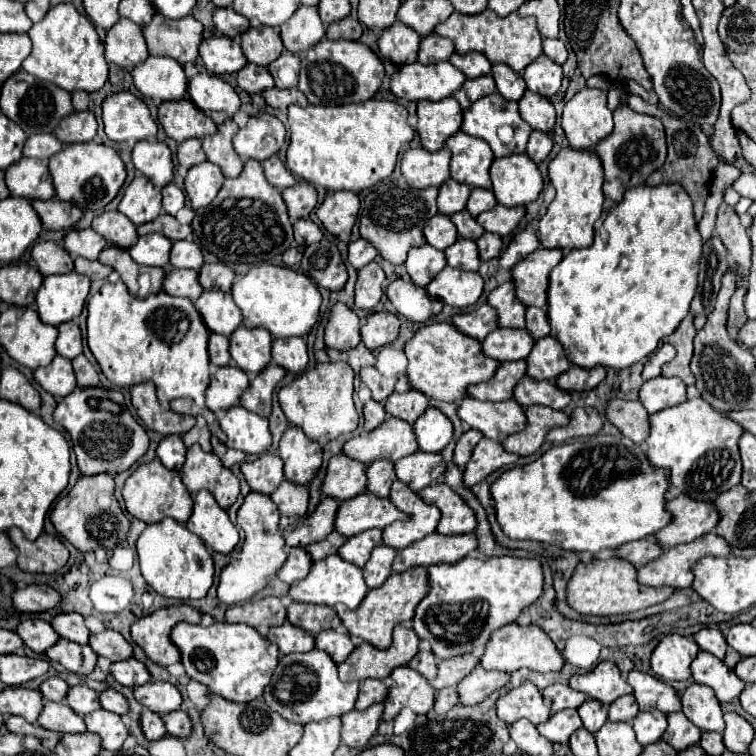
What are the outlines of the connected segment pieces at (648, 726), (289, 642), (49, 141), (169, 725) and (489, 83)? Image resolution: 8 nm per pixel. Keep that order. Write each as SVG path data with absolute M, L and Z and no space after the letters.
M647 710L639 712L633 720L633 730L637 734L637 740L641 746L657 742L667 728L667 718L659 710Z
M285 622L283 626L271 628L265 636L269 642L277 644L281 654L293 654L293 652L309 652L315 646L315 638L309 636L309 632Z
M33 134L27 138L25 148L23 148L23 156L29 158L39 158L39 160L47 160L53 154L61 152L63 144L59 142L59 138L55 134Z
M183 710L163 714L161 718L163 718L167 734L177 736L177 738L187 738L191 734L191 720L189 720L189 716Z
M487 74L473 80L465 80L465 84L453 92L453 98L461 104L463 110L467 110L475 100L489 96L493 92L495 92L495 82L493 82L493 76Z

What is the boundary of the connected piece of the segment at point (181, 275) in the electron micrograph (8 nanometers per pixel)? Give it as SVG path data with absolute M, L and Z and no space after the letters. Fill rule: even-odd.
M169 268L163 280L163 292L169 296L185 296L195 302L203 294L203 288L197 280L197 272L185 268Z

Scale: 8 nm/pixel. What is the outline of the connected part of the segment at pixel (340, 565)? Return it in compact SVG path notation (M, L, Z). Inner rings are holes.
M337 554L323 558L321 562L313 562L309 576L305 576L301 582L293 582L289 586L289 598L293 602L305 602L305 604L325 604L325 606L335 606L335 604L345 604L347 608L357 608L361 600L367 594L367 584L363 580L363 570L359 566L353 566L351 562L345 562Z

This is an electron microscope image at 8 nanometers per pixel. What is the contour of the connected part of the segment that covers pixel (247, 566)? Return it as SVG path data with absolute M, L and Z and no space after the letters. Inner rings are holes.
M249 492L237 512L237 524L245 530L247 540L243 544L241 556L237 562L231 562L221 572L221 582L217 588L219 600L223 604L239 604L243 600L249 600L255 592L263 590L267 586L269 576L275 576L281 564L285 562L285 540L279 530L279 510L275 502L261 492Z

